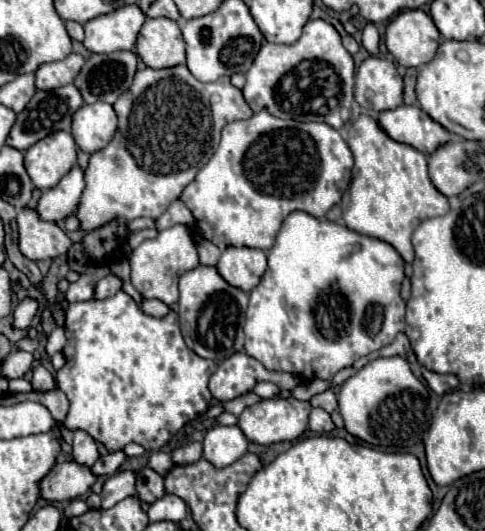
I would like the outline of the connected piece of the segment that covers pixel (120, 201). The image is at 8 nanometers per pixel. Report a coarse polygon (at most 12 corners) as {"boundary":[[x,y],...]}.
{"boundary":[[138,70],[80,226],[158,218],[254,114],[230,76]]}

